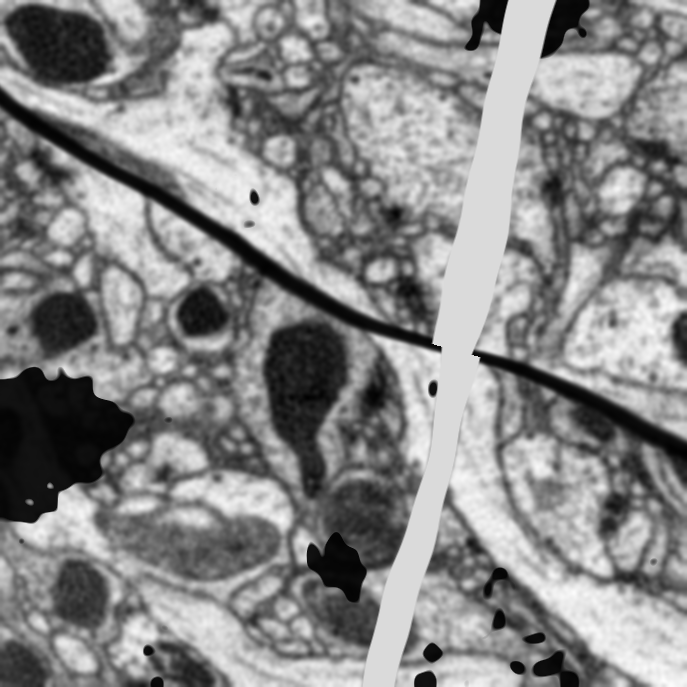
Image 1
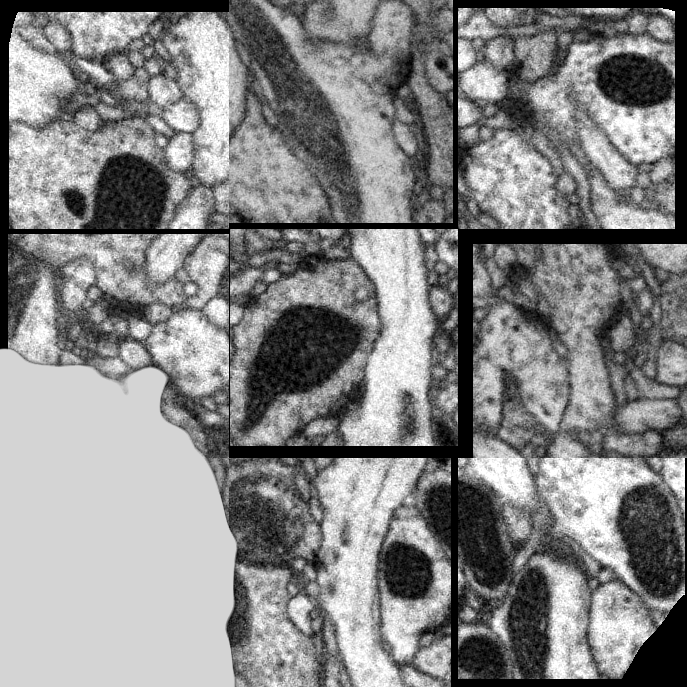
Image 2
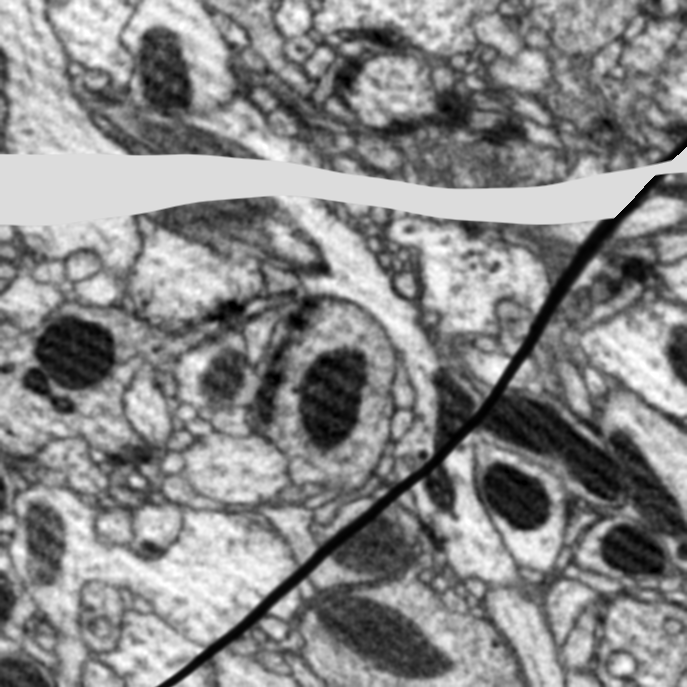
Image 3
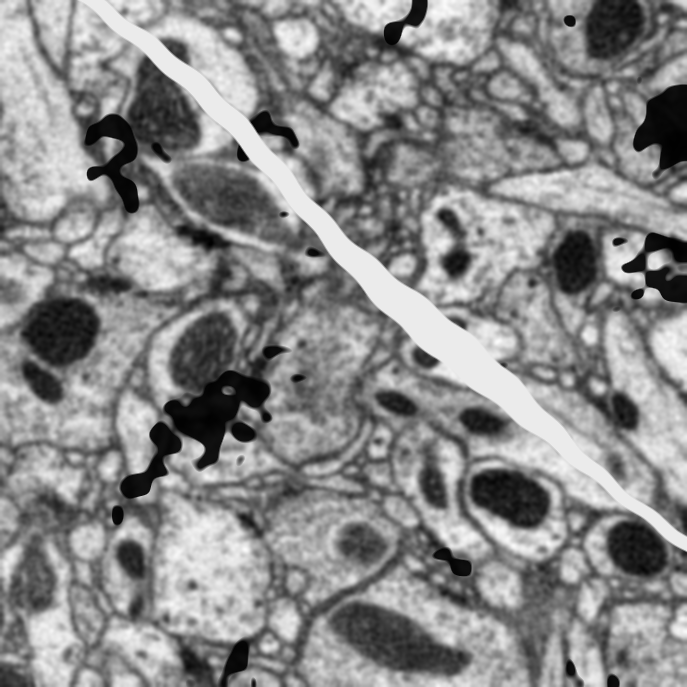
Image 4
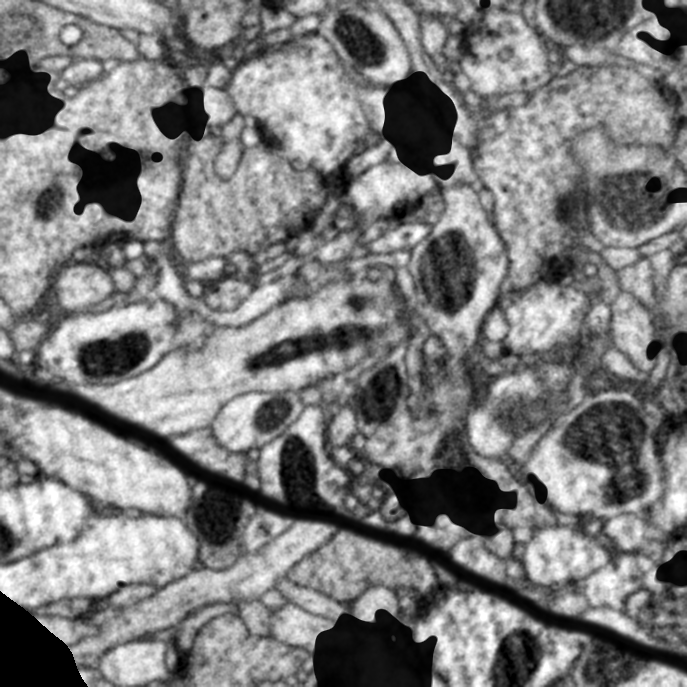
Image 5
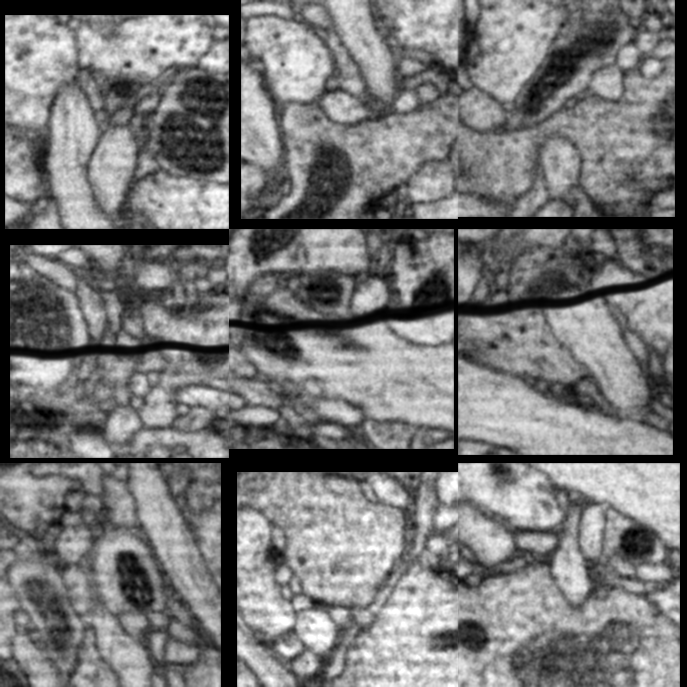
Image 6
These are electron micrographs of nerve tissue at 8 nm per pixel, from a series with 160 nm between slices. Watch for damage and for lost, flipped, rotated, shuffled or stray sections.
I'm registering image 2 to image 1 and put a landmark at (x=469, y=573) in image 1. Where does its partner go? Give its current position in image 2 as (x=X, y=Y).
(x=299, y=593)

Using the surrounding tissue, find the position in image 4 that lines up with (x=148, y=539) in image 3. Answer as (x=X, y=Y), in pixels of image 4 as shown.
(x=131, y=535)

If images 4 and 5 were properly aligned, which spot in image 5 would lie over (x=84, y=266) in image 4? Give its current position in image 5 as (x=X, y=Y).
(x=593, y=271)

